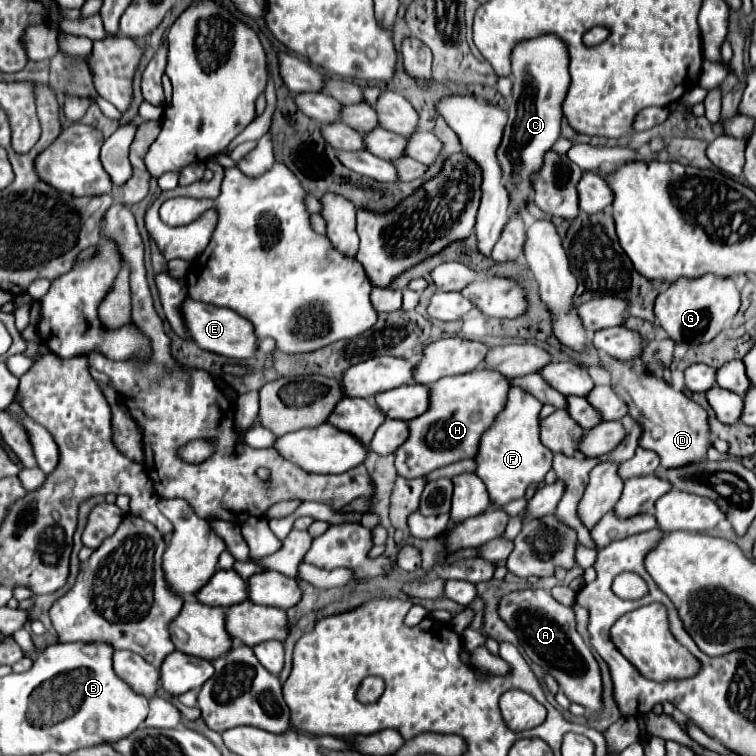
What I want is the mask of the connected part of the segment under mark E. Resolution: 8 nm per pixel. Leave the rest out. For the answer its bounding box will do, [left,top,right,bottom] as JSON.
[183,298,259,360]

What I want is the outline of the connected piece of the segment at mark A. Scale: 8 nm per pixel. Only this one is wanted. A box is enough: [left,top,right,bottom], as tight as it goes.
[499,588,603,712]

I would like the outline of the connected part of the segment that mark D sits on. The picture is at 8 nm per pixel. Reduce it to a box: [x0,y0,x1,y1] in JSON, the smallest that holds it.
[603,358,711,468]

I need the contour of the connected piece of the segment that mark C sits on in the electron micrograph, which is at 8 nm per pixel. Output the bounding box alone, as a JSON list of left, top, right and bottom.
[497,34,571,210]

